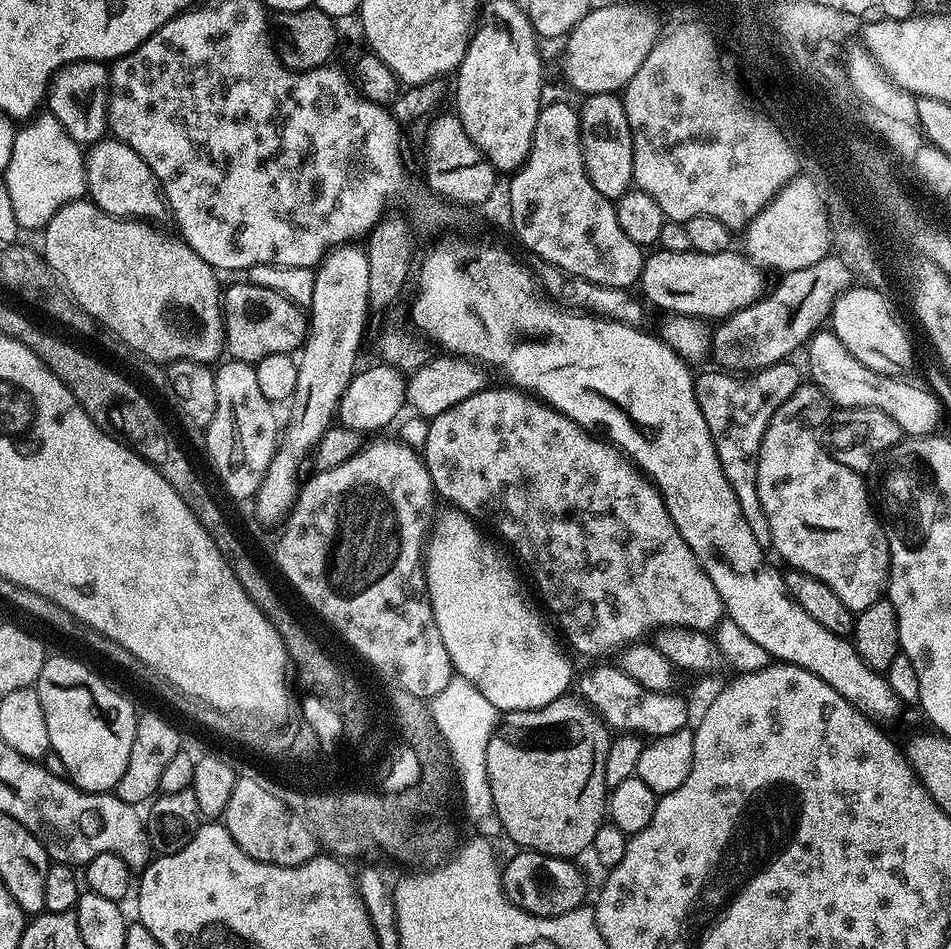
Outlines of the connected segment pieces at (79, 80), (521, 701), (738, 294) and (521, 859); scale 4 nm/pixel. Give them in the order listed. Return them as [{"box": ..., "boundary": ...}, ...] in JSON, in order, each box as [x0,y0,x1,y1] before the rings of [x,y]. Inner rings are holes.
[{"box":[46,60,110,146],"boundary":[[[75,60],[73,64],[63,64],[54,75],[46,89],[46,108],[62,122],[66,134],[74,138],[81,146],[91,146],[105,139],[108,127],[108,74],[110,68],[107,63],[99,60]]]},{"box":[422,506,572,713],"boundary":[[[448,506],[440,521],[433,528],[431,525],[422,563],[428,603],[432,606],[434,622],[438,622],[438,634],[442,634],[442,642],[446,642],[455,675],[474,682],[474,686],[478,686],[478,690],[482,690],[486,699],[501,713],[541,708],[569,691],[568,683],[572,680],[569,653],[564,653],[560,649],[561,641],[556,641],[548,633],[540,617],[541,609],[538,604],[536,609],[535,602],[528,597],[515,566],[500,553],[494,541],[487,540],[480,533],[476,523],[459,508]]]},{"box":[638,250,766,322],"boundary":[[[656,250],[653,256],[651,253],[644,261],[638,288],[644,291],[643,299],[649,305],[657,304],[658,307],[665,308],[663,310],[665,313],[698,316],[712,322],[719,321],[753,304],[766,292],[765,273],[753,264],[747,255],[737,252],[729,250],[722,254],[698,254],[691,250],[687,252]]]},{"box":[500,850,585,916],"boundary":[[[520,850],[515,854],[517,856],[508,865],[503,865],[500,874],[500,884],[504,888],[504,896],[511,904],[535,916],[557,916],[572,912],[585,903],[584,876],[572,865],[575,863],[571,859],[562,856],[547,856],[531,850]]]}]

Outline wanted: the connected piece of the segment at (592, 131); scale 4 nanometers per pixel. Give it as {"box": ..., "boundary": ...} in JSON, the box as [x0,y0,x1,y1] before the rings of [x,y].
{"box":[579,92,633,202],"boundary":[[[599,92],[585,99],[584,105],[579,105],[580,118],[580,149],[584,159],[584,169],[598,194],[602,194],[610,201],[615,202],[622,193],[633,187],[632,183],[632,135],[630,126],[626,122],[624,101],[615,92]]]}

